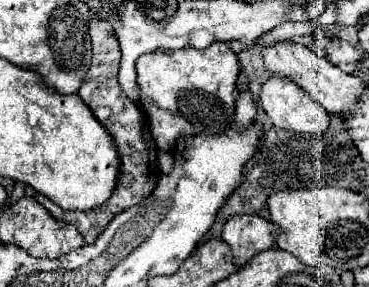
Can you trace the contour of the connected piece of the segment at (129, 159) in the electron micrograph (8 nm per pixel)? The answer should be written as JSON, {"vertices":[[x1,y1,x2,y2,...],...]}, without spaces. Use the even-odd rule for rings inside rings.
{"vertices":[[93,18,91,20,91,44,93,44,93,58,91,58,91,66,77,90,77,94,81,96,81,100,91,108,93,116,101,122,101,126,111,134,111,138,115,140,115,146,117,146,117,152,119,152,119,176,117,176,117,184,115,184,115,190,111,194,111,198,93,208,93,210,81,210,81,212,69,212,69,210,63,210,59,208,57,204,53,204,49,198,45,198,43,194,35,194,35,200,39,204,43,204,51,216,59,222,67,222,67,224,73,224,85,238,87,244,93,244,95,238,107,228,107,224,123,210,127,210,129,206,135,206,139,204,141,200,145,200,161,172,157,168,157,144,149,132,149,120,147,120,147,114,143,112,143,108,139,108,133,100,127,98,127,94,123,92,121,84,117,82,117,68,119,68,119,58,121,58,121,52,119,52,119,42,117,42,117,36,111,28,109,22,103,22,99,18]]}

